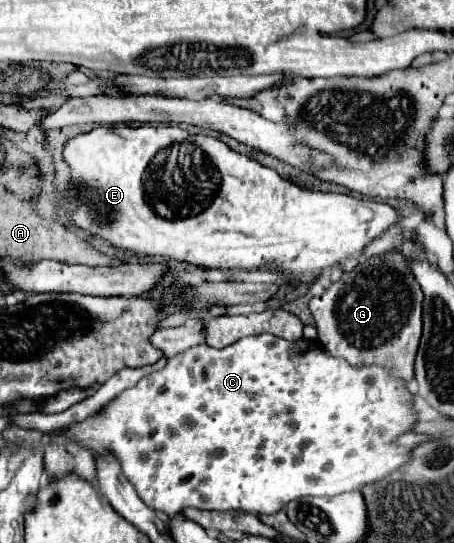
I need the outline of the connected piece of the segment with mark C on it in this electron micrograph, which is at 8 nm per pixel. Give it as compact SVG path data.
M263 333L255 337L243 337L223 349L215 349L209 345L195 345L167 361L167 365L159 371L153 371L137 381L137 385L121 391L115 399L111 399L107 405L103 405L99 411L91 413L85 421L71 423L61 429L61 433L75 445L89 449L95 457L115 457L121 465L123 475L127 481L135 487L139 497L155 509L163 517L173 517L181 513L185 507L195 507L201 511L245 511L253 513L257 517L261 515L275 515L279 511L285 511L287 505L301 497L333 497L341 493L361 491L365 485L383 481L383 477L391 475L393 471L401 469L411 459L411 451L397 445L397 439L409 431L415 429L419 423L415 409L415 395L407 387L405 381L399 381L397 375L393 375L393 369L385 365L351 365L343 357L335 357L323 349L319 341L311 339L297 339L297 341L285 341L281 337Z

